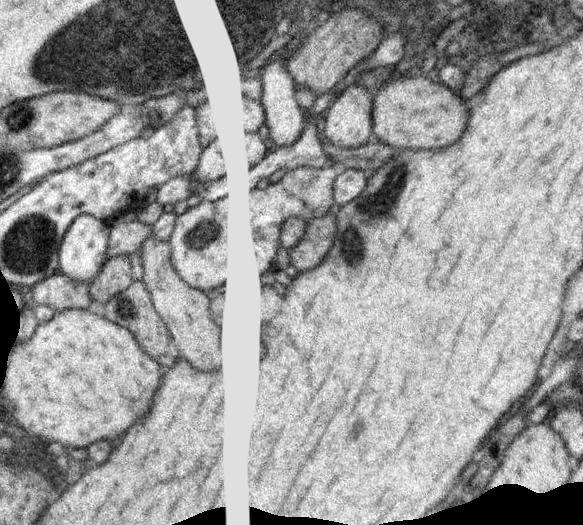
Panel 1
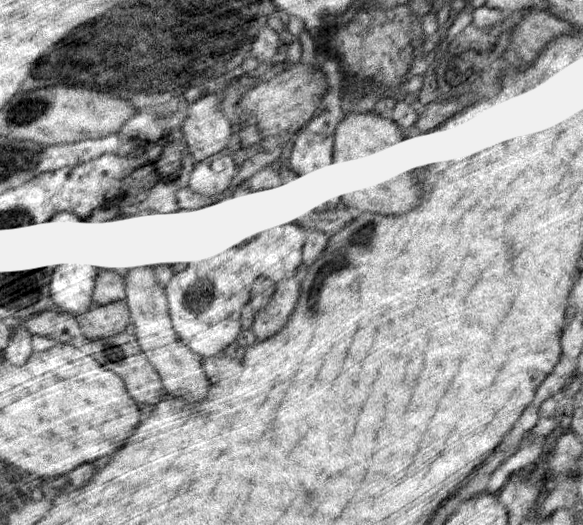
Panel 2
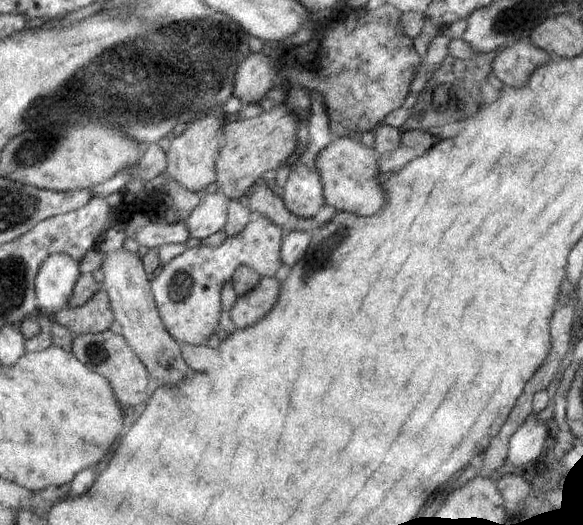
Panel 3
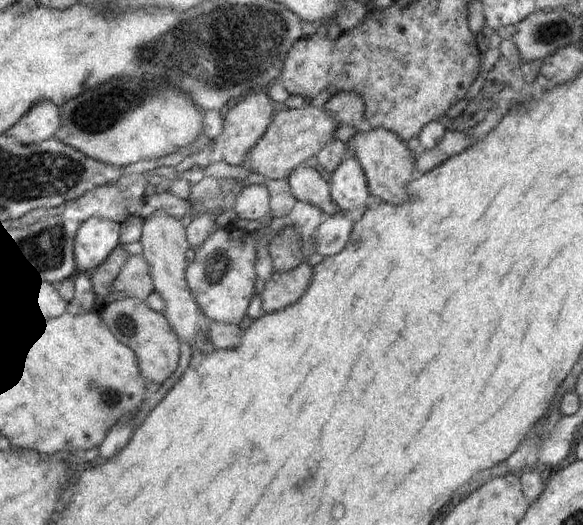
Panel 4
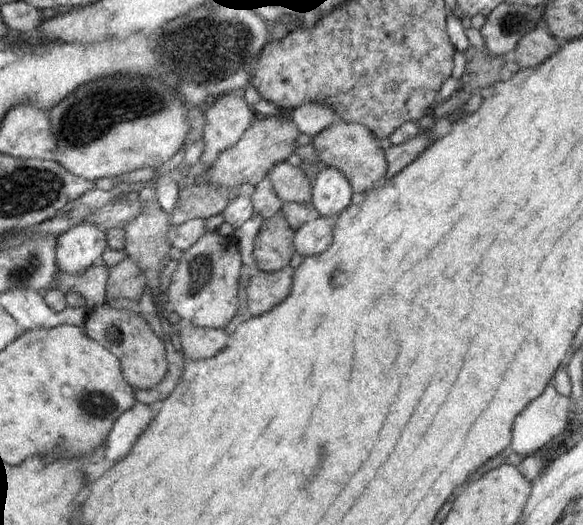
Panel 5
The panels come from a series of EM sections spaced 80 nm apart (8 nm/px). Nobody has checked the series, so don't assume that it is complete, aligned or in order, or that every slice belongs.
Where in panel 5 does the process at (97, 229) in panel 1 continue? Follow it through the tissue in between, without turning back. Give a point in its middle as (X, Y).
(78, 249)

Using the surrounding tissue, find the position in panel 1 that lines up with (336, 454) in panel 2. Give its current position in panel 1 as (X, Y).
(384, 378)

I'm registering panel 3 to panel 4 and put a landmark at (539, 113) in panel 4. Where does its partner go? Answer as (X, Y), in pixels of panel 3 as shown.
(488, 108)

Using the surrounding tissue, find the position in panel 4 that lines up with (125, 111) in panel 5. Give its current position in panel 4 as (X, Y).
(149, 100)

